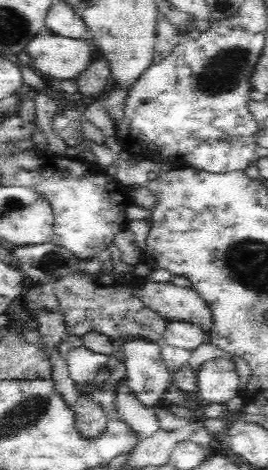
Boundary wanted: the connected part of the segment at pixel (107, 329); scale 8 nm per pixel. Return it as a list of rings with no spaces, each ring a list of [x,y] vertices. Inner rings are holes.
[[[66,274],[53,282],[50,287],[54,290],[57,299],[57,311],[63,315],[65,323],[65,332],[61,337],[61,343],[66,343],[66,339],[70,339],[70,337],[84,337],[90,331],[96,331],[96,333],[106,335],[111,339],[125,339],[125,341],[128,339],[141,339],[152,343],[163,341],[164,332],[170,321],[148,309],[141,298],[132,294],[132,288],[126,287],[124,284],[104,286],[97,281],[96,276],[90,279],[90,276],[82,276],[82,274]]]

